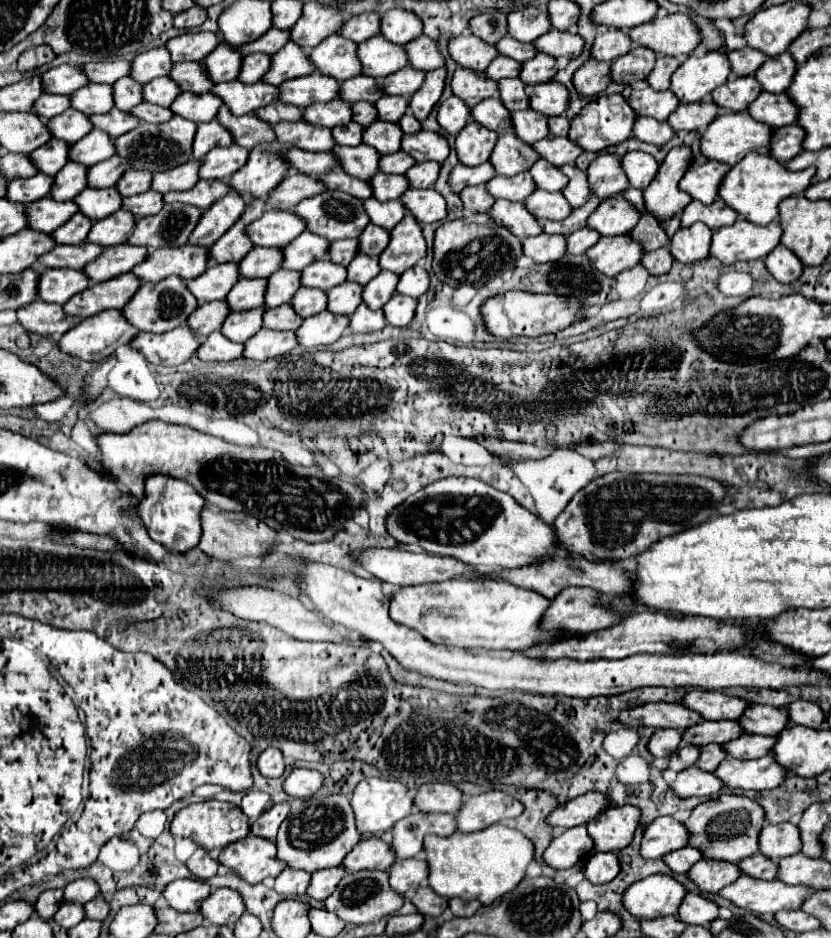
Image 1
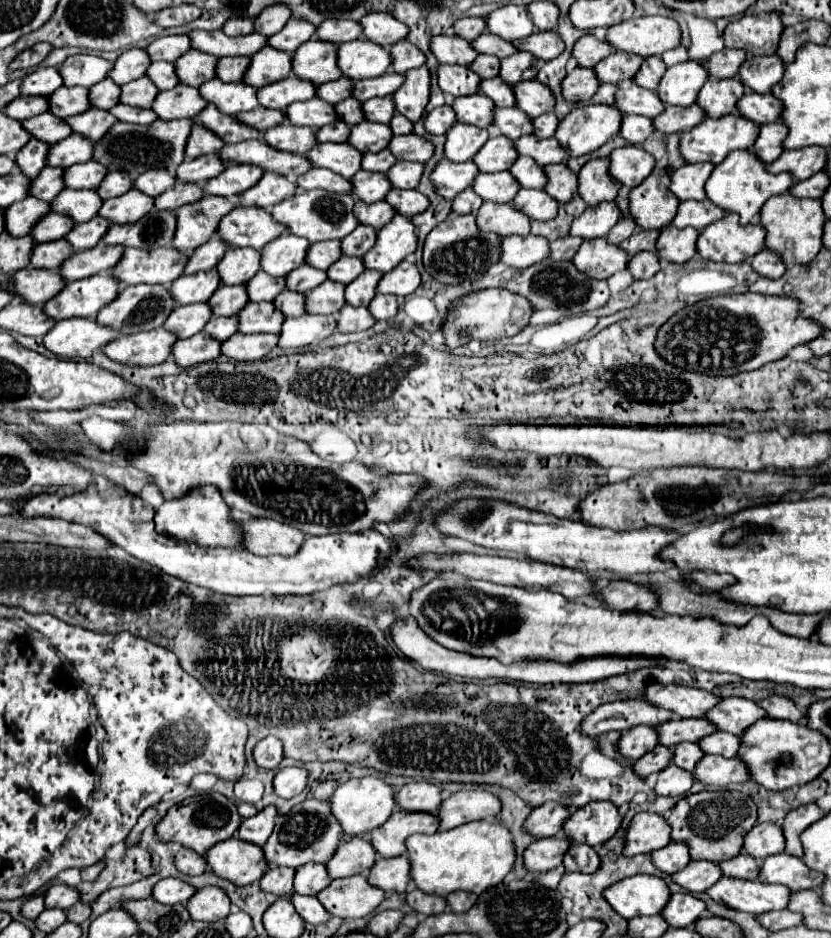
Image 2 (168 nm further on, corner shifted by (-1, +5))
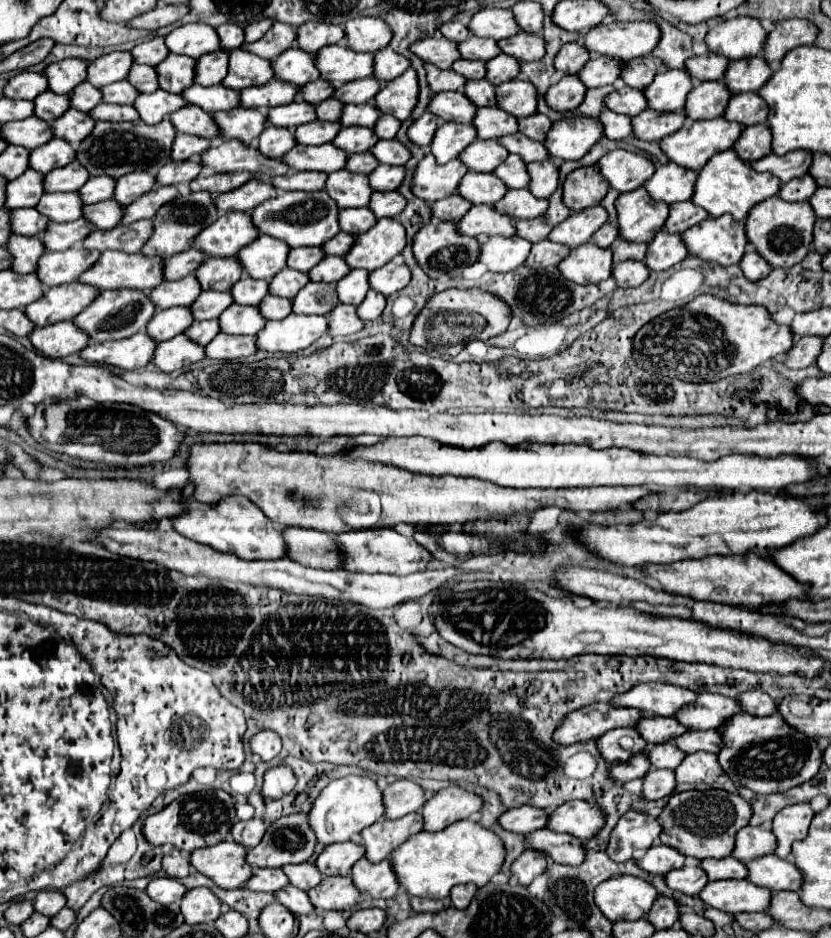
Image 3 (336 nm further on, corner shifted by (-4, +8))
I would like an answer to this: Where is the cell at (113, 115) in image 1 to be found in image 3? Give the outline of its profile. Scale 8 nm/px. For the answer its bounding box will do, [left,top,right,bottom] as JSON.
[50,109,94,145]

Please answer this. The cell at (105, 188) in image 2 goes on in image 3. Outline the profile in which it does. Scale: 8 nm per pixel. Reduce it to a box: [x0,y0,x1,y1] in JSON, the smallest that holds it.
[78,175,114,205]

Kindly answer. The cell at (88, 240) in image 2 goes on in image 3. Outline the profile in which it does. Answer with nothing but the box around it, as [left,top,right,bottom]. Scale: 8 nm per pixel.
[40,219,92,251]

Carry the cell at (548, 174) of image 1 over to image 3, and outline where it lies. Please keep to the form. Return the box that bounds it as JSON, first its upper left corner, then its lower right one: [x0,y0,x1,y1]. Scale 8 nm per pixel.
[494,155,530,189]

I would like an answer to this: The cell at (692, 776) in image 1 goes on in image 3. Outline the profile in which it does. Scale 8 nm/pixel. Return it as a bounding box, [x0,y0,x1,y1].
[642,769,676,801]

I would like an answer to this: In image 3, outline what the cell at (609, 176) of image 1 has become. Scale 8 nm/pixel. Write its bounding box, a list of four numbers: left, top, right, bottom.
[562,167,610,211]

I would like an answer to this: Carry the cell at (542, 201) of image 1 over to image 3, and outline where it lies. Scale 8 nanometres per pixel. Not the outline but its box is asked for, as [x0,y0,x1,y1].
[492,189,546,219]

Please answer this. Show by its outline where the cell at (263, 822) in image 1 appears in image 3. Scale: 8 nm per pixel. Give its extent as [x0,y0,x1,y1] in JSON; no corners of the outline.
[232,819,266,849]

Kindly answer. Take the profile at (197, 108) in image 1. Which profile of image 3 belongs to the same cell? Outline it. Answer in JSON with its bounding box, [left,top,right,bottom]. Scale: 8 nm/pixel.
[134,89,186,125]

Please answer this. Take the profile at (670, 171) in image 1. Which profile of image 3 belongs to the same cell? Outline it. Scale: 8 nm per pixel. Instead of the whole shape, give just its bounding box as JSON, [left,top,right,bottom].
[616,187,668,243]

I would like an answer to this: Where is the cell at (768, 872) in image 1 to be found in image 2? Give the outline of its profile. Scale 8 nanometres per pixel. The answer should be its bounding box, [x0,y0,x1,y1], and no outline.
[719,852,761,880]

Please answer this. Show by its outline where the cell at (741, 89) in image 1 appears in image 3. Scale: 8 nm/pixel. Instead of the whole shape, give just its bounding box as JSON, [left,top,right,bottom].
[684,81,730,121]

